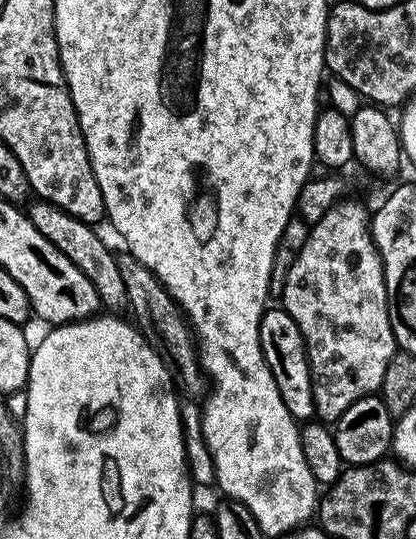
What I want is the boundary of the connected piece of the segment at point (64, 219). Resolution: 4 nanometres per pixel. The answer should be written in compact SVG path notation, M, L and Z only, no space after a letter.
M35 198L33 202L28 207L32 225L36 225L36 229L44 233L44 237L48 237L48 241L52 241L52 245L56 245L56 249L60 249L60 253L64 253L68 261L72 261L72 265L76 265L76 269L80 269L80 273L88 277L88 281L92 281L103 308L114 313L121 312L121 307L125 308L127 301L126 282L124 277L120 277L118 255L110 252L109 245L94 232L97 230L91 224L72 217L67 211L60 209L55 203L47 203L45 199Z

